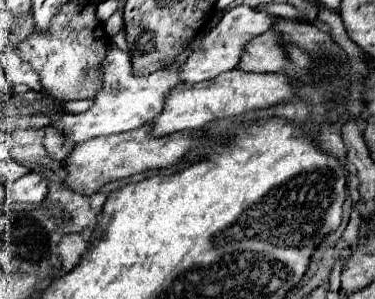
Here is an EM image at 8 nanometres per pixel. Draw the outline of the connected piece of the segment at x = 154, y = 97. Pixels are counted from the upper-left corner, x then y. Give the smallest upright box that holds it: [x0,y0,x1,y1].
[61,46,183,144]

